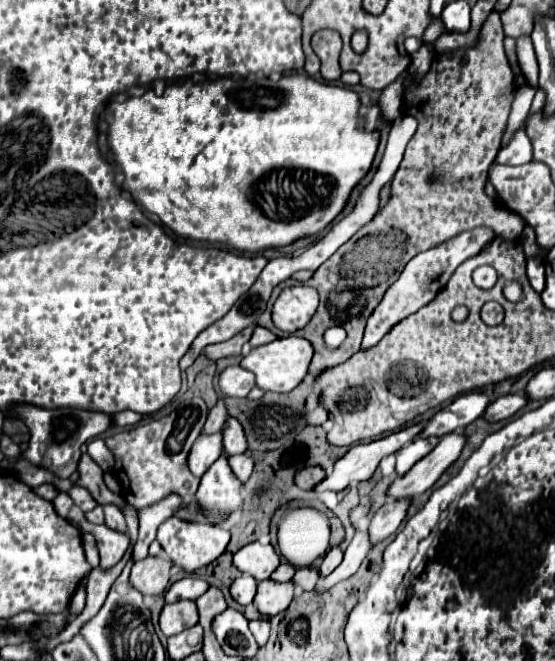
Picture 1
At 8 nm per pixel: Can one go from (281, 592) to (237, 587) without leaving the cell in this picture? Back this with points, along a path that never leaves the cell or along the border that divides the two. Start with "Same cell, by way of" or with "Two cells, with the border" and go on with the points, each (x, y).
Two cells, with the border (253, 602), (257, 592), (258, 582)

